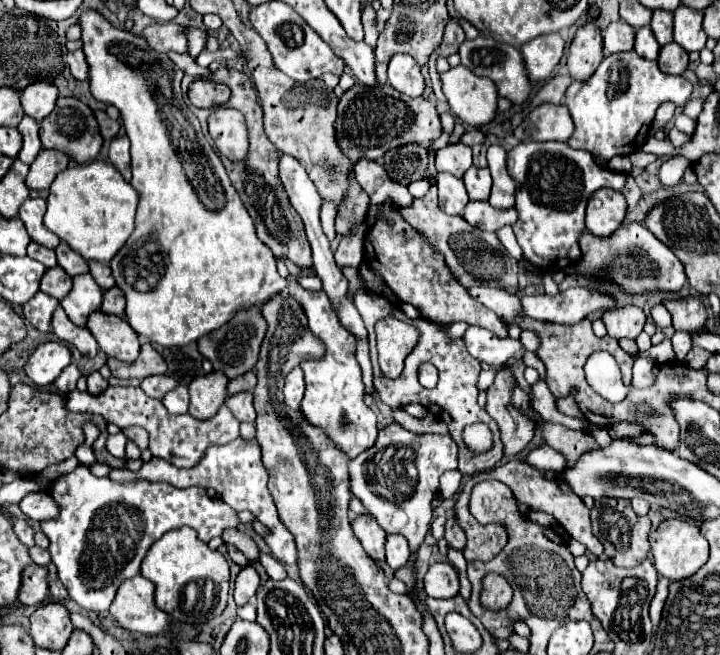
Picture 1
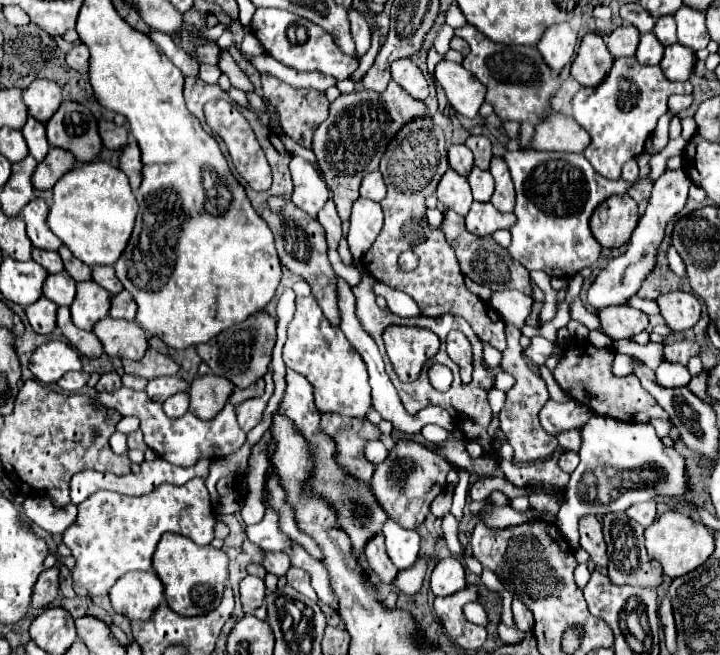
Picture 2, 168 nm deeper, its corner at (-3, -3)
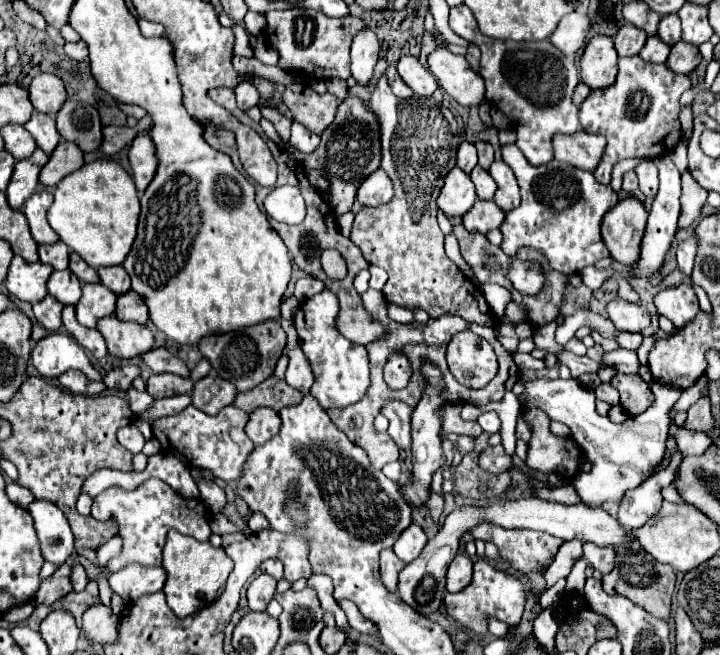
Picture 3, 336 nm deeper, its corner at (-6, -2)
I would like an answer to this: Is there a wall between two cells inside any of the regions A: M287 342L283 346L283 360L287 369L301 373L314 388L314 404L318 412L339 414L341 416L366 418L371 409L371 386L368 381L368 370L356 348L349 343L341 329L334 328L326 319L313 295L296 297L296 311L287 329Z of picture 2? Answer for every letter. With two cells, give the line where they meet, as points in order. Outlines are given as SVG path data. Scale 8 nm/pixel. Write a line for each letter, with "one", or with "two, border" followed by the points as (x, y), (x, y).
A: one

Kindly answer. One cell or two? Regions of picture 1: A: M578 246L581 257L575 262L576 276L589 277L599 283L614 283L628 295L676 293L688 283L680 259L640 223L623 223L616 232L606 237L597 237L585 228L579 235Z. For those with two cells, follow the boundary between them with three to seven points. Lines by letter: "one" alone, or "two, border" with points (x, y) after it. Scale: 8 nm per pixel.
A: one

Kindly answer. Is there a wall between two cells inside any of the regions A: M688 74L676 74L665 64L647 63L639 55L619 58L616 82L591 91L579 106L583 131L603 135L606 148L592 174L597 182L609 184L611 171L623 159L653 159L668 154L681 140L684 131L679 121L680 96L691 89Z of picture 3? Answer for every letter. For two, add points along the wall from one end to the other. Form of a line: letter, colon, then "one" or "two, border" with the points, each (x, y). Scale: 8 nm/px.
A: one

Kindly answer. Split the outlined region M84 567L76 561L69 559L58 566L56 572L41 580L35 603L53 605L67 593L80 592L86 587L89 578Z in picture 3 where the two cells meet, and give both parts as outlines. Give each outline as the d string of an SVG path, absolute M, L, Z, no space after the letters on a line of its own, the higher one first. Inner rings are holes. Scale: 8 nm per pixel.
M69 559L58 566L56 572L44 580L41 580L35 603L41 605L53 605L56 601L62 599L67 593L73 591L70 580L70 574L74 561Z
M74 561L70 574L70 580L74 592L83 591L86 587L86 584L89 582L89 578L86 574L84 567L79 562Z

